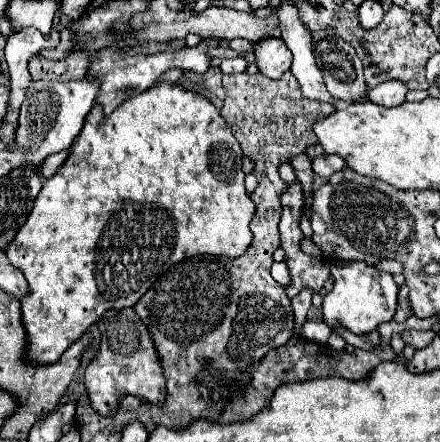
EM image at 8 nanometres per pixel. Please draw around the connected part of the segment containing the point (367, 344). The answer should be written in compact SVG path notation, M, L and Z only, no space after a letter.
M338 327L336 333L340 333L348 345L358 347L358 349L364 349L364 351L376 349L376 347L380 345L380 335L378 335L378 331L372 331L372 333L368 333L368 335L354 335L354 333Z

